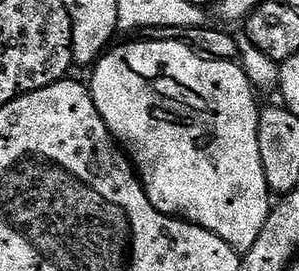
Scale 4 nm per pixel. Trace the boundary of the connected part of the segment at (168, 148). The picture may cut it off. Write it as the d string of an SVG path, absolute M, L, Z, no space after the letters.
M129 41L126 45L114 44L92 66L93 81L91 80L91 92L93 102L103 119L107 123L109 134L113 140L121 146L127 154L136 174L141 178L141 186L145 189L147 199L151 199L151 207L155 211L165 213L169 217L180 217L182 221L191 221L195 225L202 225L207 231L219 235L238 254L245 254L259 239L259 231L263 231L263 223L267 223L271 208L271 190L267 183L267 175L263 175L263 159L259 155L259 104L257 105L258 94L255 92L253 84L247 79L244 69L237 61L215 61L211 57L203 57L178 41Z

